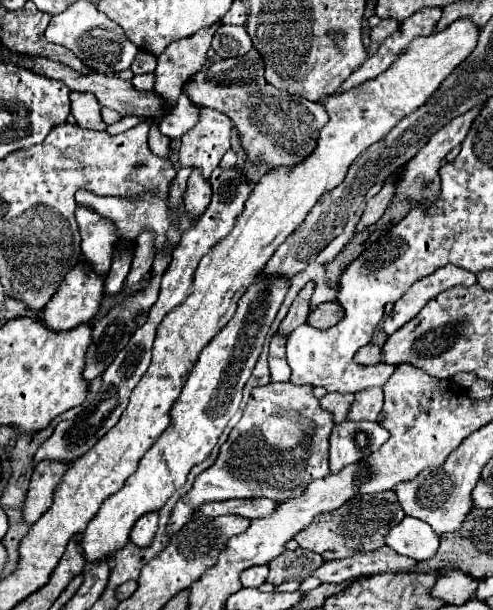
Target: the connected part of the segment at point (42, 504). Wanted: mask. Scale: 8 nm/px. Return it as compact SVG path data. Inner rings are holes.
M62 460L38 462L30 480L30 490L24 506L26 522L34 524L54 502L54 492L72 464L62 464Z

